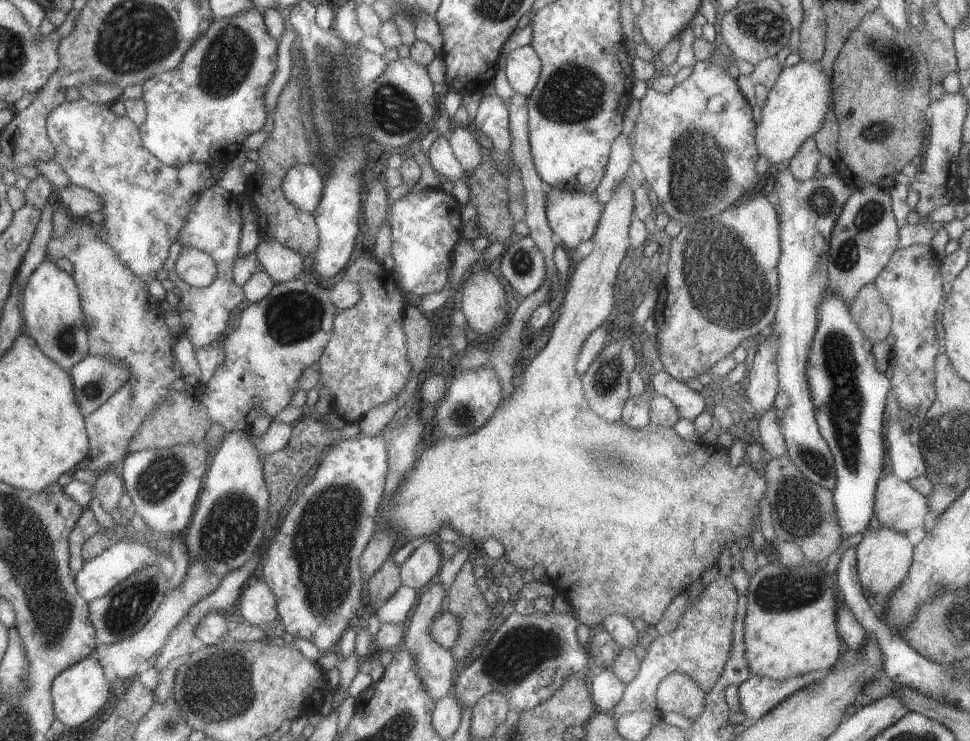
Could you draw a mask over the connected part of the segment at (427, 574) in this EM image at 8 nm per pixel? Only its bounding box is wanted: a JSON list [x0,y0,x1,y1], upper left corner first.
[401,540,442,591]

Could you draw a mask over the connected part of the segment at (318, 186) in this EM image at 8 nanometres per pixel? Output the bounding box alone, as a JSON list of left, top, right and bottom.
[284,163,326,213]

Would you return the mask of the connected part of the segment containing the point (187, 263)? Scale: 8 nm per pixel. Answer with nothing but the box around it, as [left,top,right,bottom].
[177,244,217,287]

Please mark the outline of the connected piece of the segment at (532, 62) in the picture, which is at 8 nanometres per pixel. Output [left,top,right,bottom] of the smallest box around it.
[504,44,540,97]

